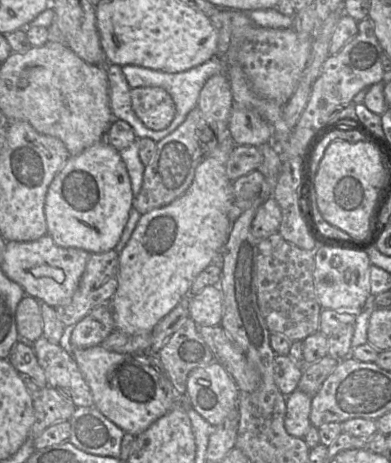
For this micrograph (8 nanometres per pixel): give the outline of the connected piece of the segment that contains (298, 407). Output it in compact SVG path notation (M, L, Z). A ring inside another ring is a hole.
M299 389L286 396L284 426L288 434L300 438L306 435L311 426L311 400L311 396Z

